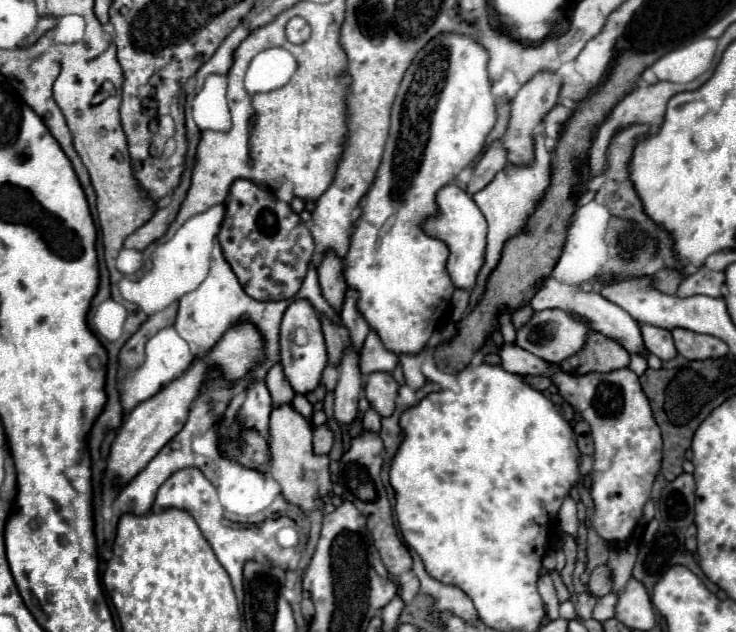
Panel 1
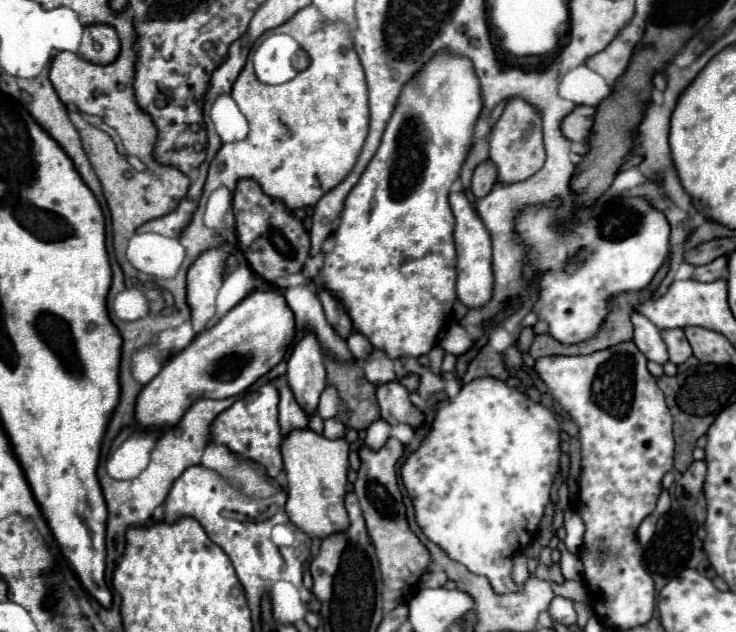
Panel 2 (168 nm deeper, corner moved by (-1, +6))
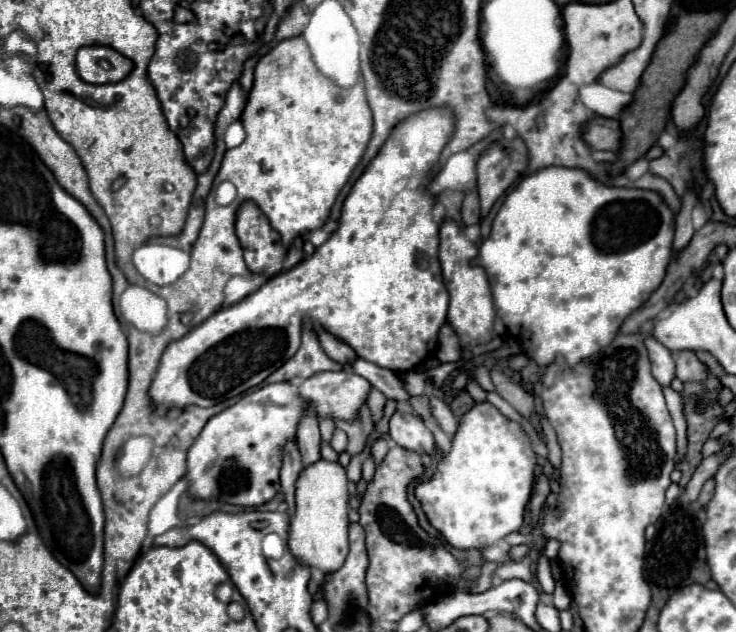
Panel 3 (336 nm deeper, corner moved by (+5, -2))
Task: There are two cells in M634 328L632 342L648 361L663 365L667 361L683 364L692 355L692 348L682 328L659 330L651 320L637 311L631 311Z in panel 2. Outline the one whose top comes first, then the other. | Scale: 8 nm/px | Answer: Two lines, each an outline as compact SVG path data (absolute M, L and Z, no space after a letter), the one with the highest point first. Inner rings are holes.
M631 311L630 319L634 328L632 342L640 353L643 353L648 361L661 365L669 361L667 347L661 338L661 330L637 311Z
M682 328L661 330L661 338L667 347L669 361L673 364L683 364L691 357L692 348Z

